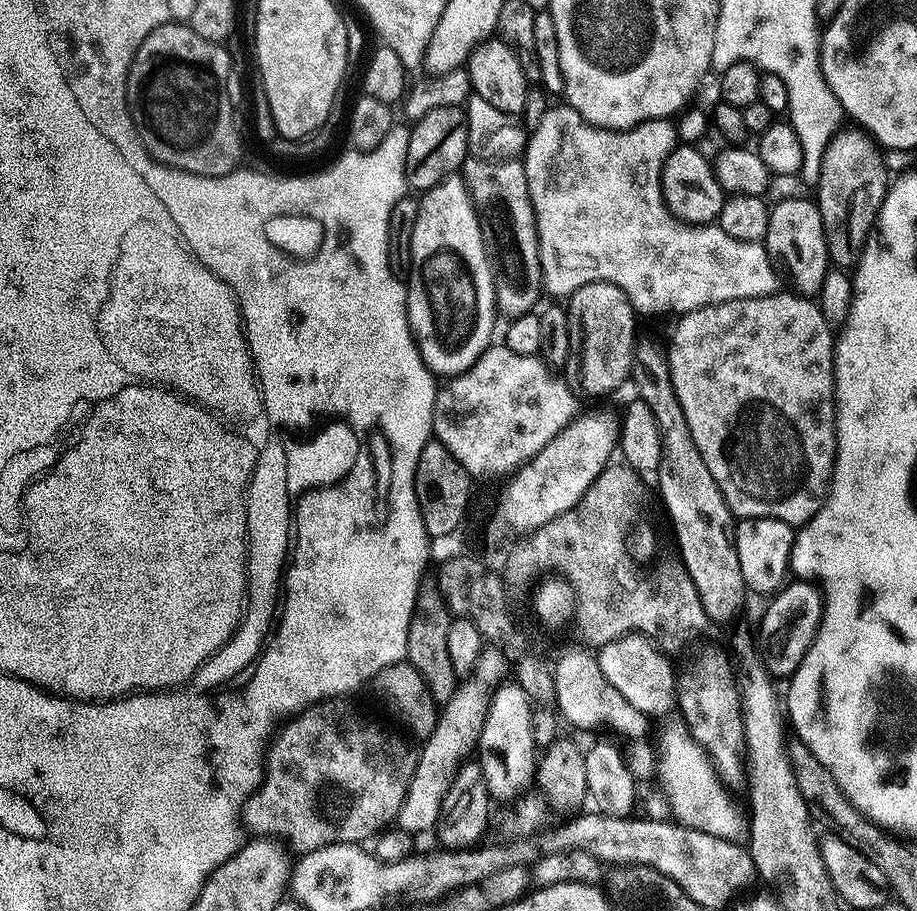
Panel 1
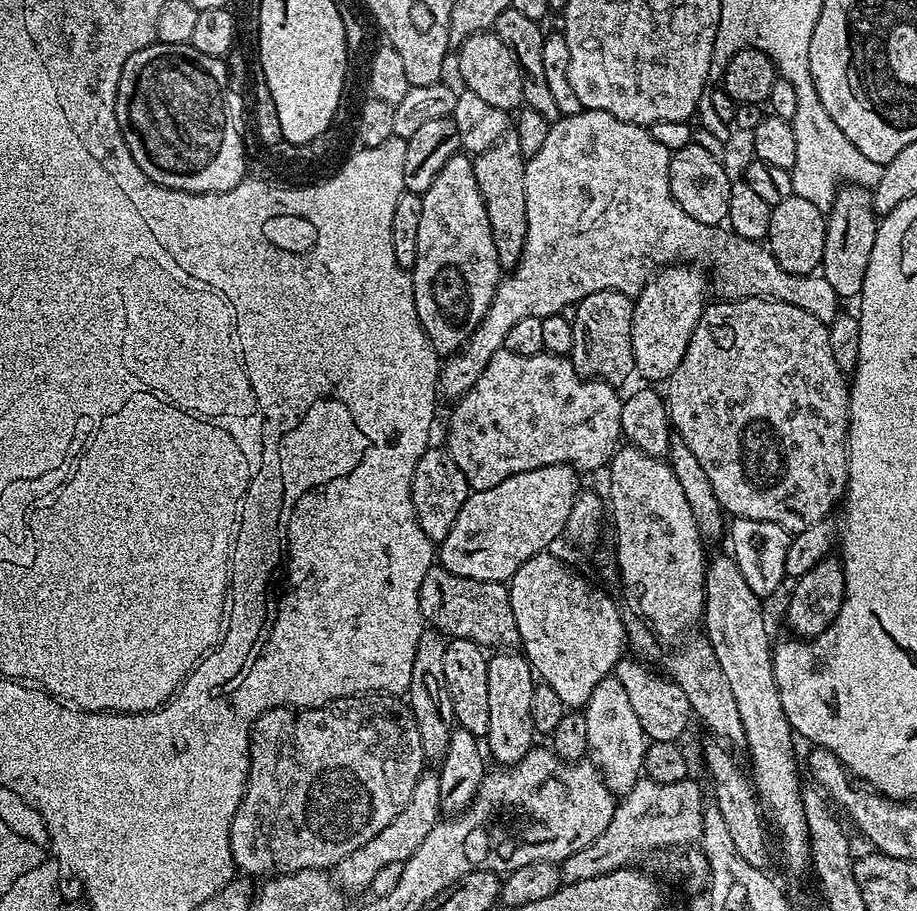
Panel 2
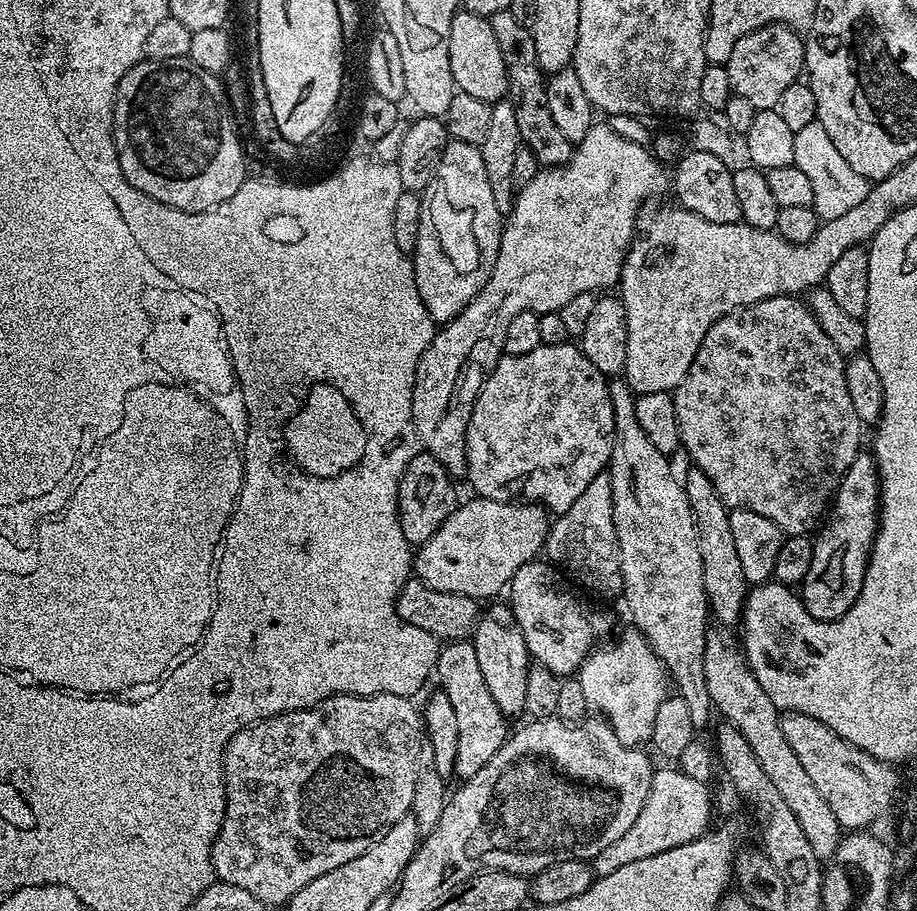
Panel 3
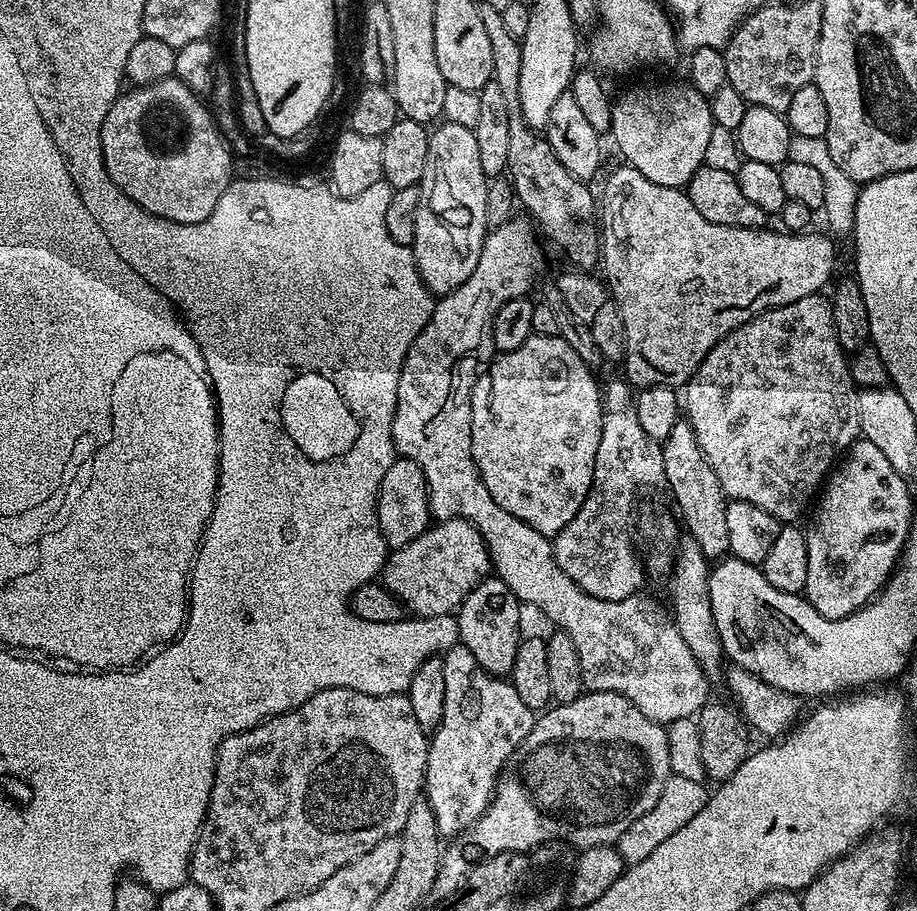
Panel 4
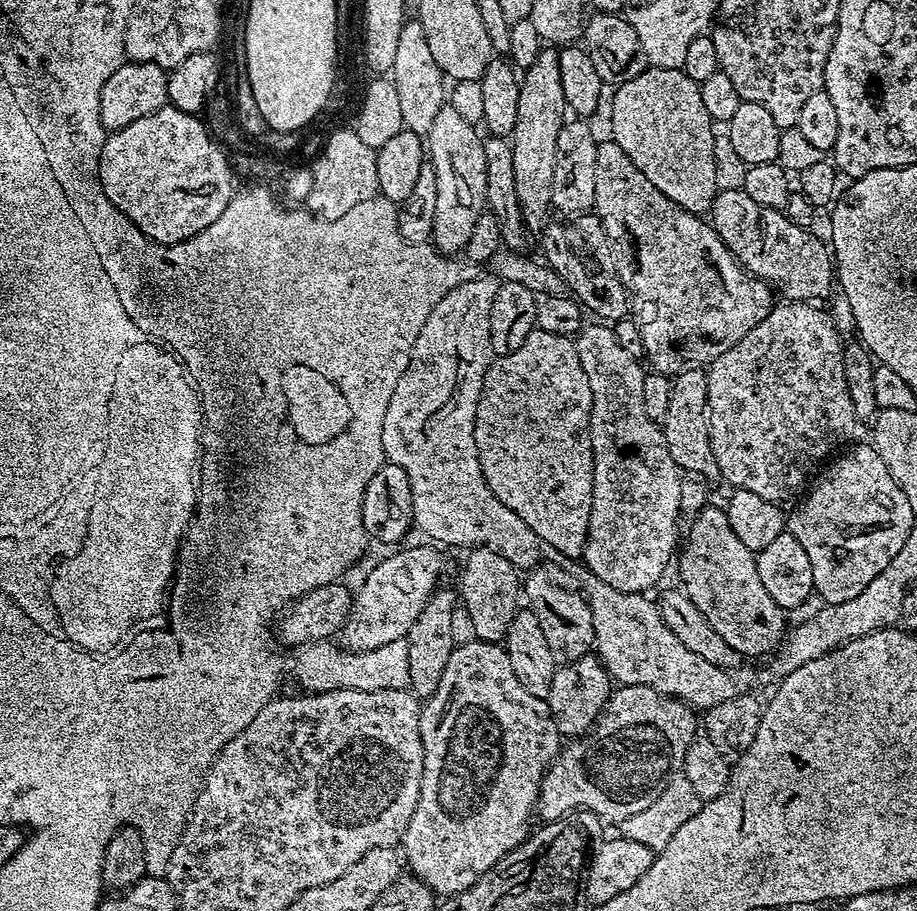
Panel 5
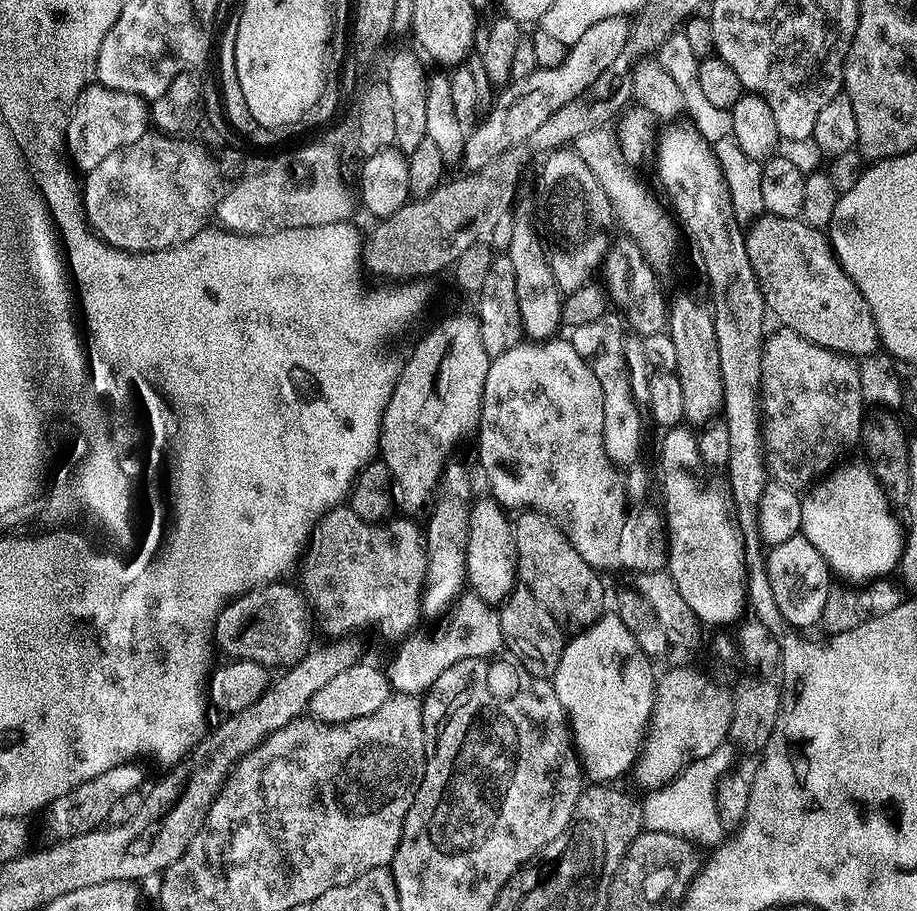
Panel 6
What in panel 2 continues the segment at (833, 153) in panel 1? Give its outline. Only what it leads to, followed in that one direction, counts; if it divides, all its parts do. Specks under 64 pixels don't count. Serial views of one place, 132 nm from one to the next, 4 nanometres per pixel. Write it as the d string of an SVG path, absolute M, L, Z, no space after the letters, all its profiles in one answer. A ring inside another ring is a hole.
M859 186L841 187L826 219L826 246L822 250L820 268L826 282L834 289L834 296L848 302L851 296L852 299L859 297L866 278L866 266L870 266L870 250L874 250L878 214L872 209L871 191Z

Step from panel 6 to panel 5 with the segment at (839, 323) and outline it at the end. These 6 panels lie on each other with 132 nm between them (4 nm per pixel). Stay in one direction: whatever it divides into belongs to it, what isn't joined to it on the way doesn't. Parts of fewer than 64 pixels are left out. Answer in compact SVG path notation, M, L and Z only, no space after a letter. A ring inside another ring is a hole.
M721 187L710 209L710 223L712 229L718 233L722 242L736 255L737 260L754 276L763 277L769 285L778 287L784 291L783 299L788 302L812 302L815 296L824 296L832 288L832 283L838 275L838 260L833 249L827 243L824 244L815 236L815 231L798 226L781 209L767 208L754 202L750 194L746 194L743 187Z

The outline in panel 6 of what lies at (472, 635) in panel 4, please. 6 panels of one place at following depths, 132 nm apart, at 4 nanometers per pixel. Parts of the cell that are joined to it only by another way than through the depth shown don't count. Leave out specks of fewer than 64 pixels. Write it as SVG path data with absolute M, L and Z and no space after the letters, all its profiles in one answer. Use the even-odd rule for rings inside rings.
M477 499L472 506L468 523L468 541L466 542L467 587L488 604L499 606L507 600L513 588L517 587L516 542L513 521L508 520L509 513L495 500Z

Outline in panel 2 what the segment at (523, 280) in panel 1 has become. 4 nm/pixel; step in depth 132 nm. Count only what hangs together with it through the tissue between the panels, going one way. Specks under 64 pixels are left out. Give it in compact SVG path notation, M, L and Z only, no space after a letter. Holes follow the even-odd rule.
M515 130L508 131L502 138L498 138L498 142L494 142L494 146L490 146L490 150L479 153L472 160L474 178L478 182L478 190L484 199L498 262L504 270L516 267L522 250L526 246L525 163L526 159L519 150L518 134Z

